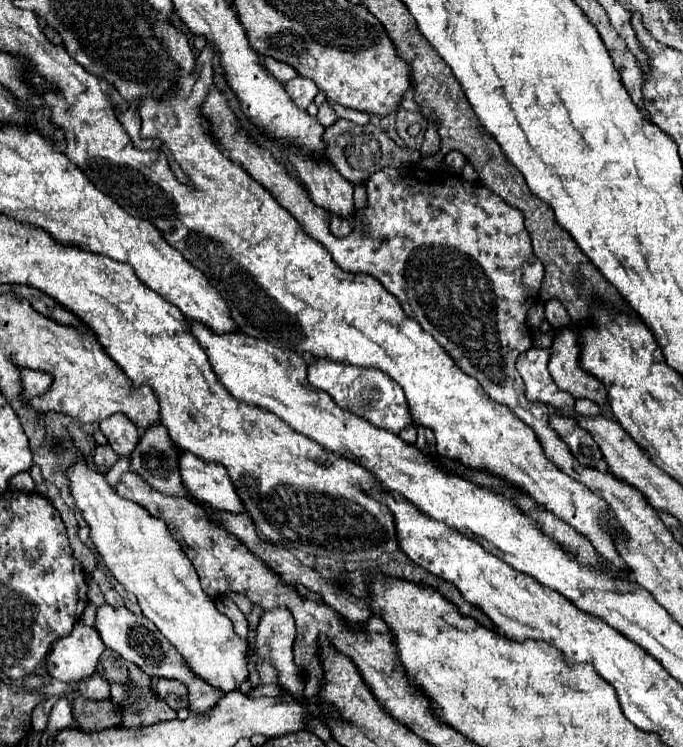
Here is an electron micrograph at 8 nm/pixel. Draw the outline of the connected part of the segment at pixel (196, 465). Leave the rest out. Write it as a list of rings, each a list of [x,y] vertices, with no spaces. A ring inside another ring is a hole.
[[[182,450],[180,470],[184,486],[188,486],[188,492],[196,500],[210,504],[216,510],[244,512],[244,504],[236,494],[236,488],[222,464],[200,460],[192,452]]]

